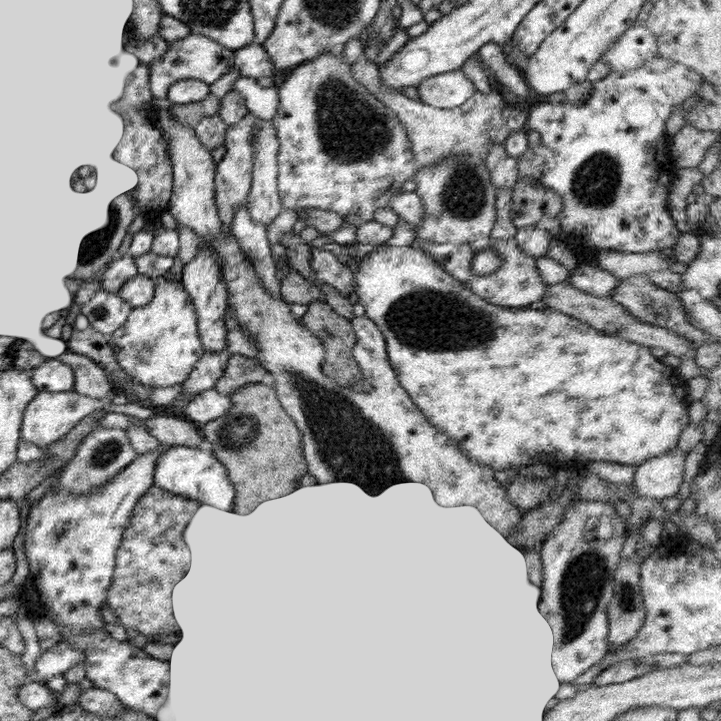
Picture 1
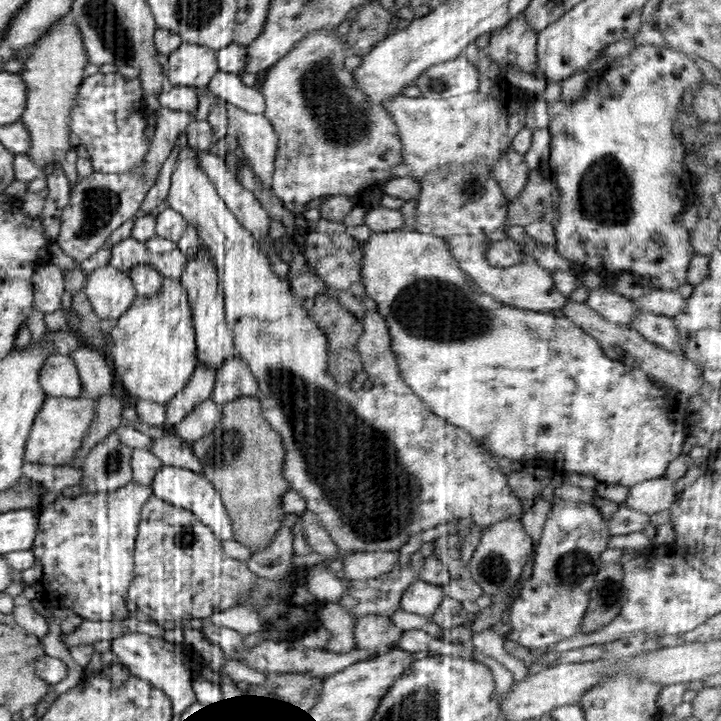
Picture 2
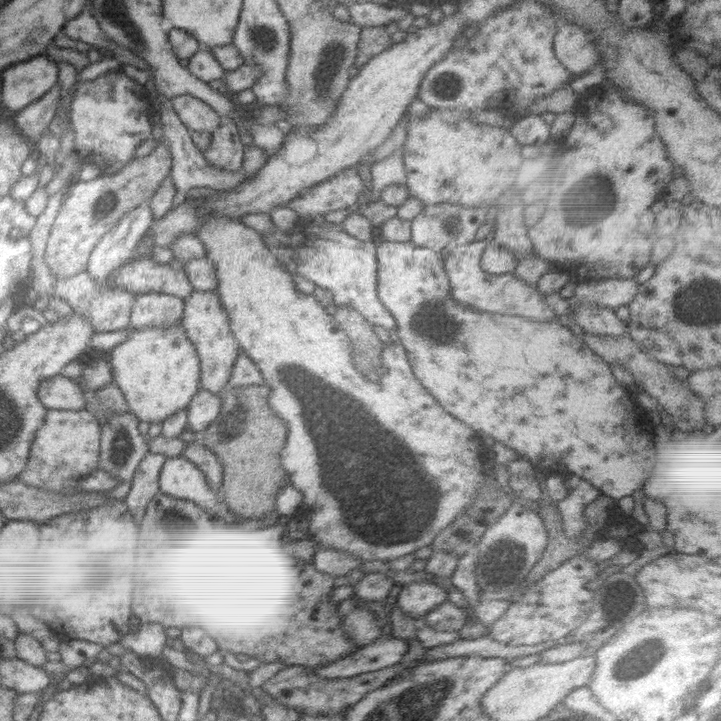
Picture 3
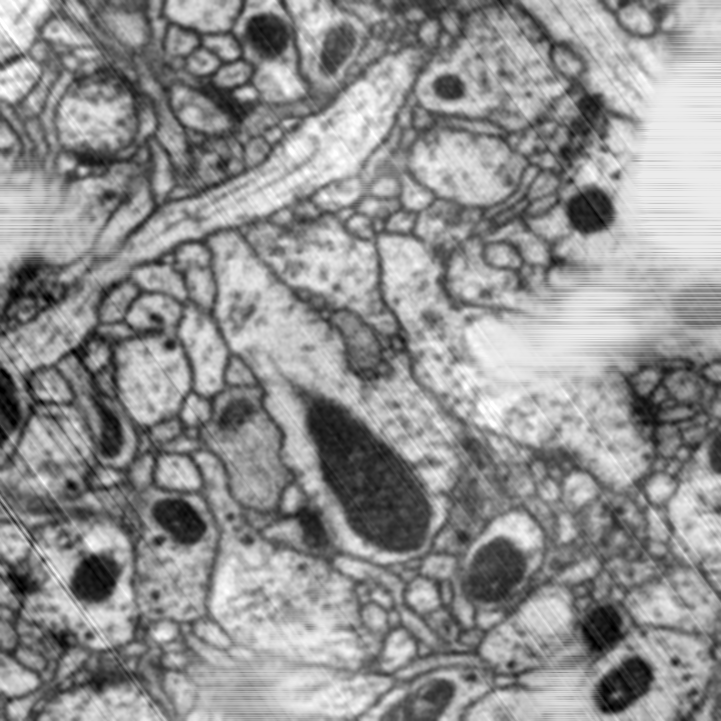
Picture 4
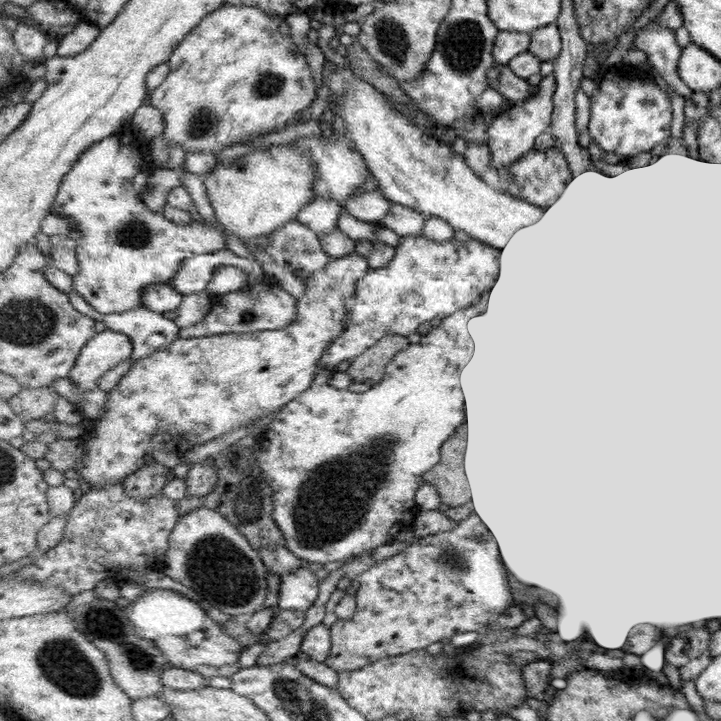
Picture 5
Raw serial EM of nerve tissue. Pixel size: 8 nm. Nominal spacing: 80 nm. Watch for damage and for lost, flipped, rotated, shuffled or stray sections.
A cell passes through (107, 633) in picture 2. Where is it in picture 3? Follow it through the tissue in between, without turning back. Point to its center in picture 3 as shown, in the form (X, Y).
(148, 640)

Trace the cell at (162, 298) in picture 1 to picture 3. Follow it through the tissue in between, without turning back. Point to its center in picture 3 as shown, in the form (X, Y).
(158, 370)

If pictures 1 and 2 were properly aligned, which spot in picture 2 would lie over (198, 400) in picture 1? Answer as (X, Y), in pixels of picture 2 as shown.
(192, 417)

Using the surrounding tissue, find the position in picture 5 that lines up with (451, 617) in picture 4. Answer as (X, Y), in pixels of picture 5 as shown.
(273, 619)

